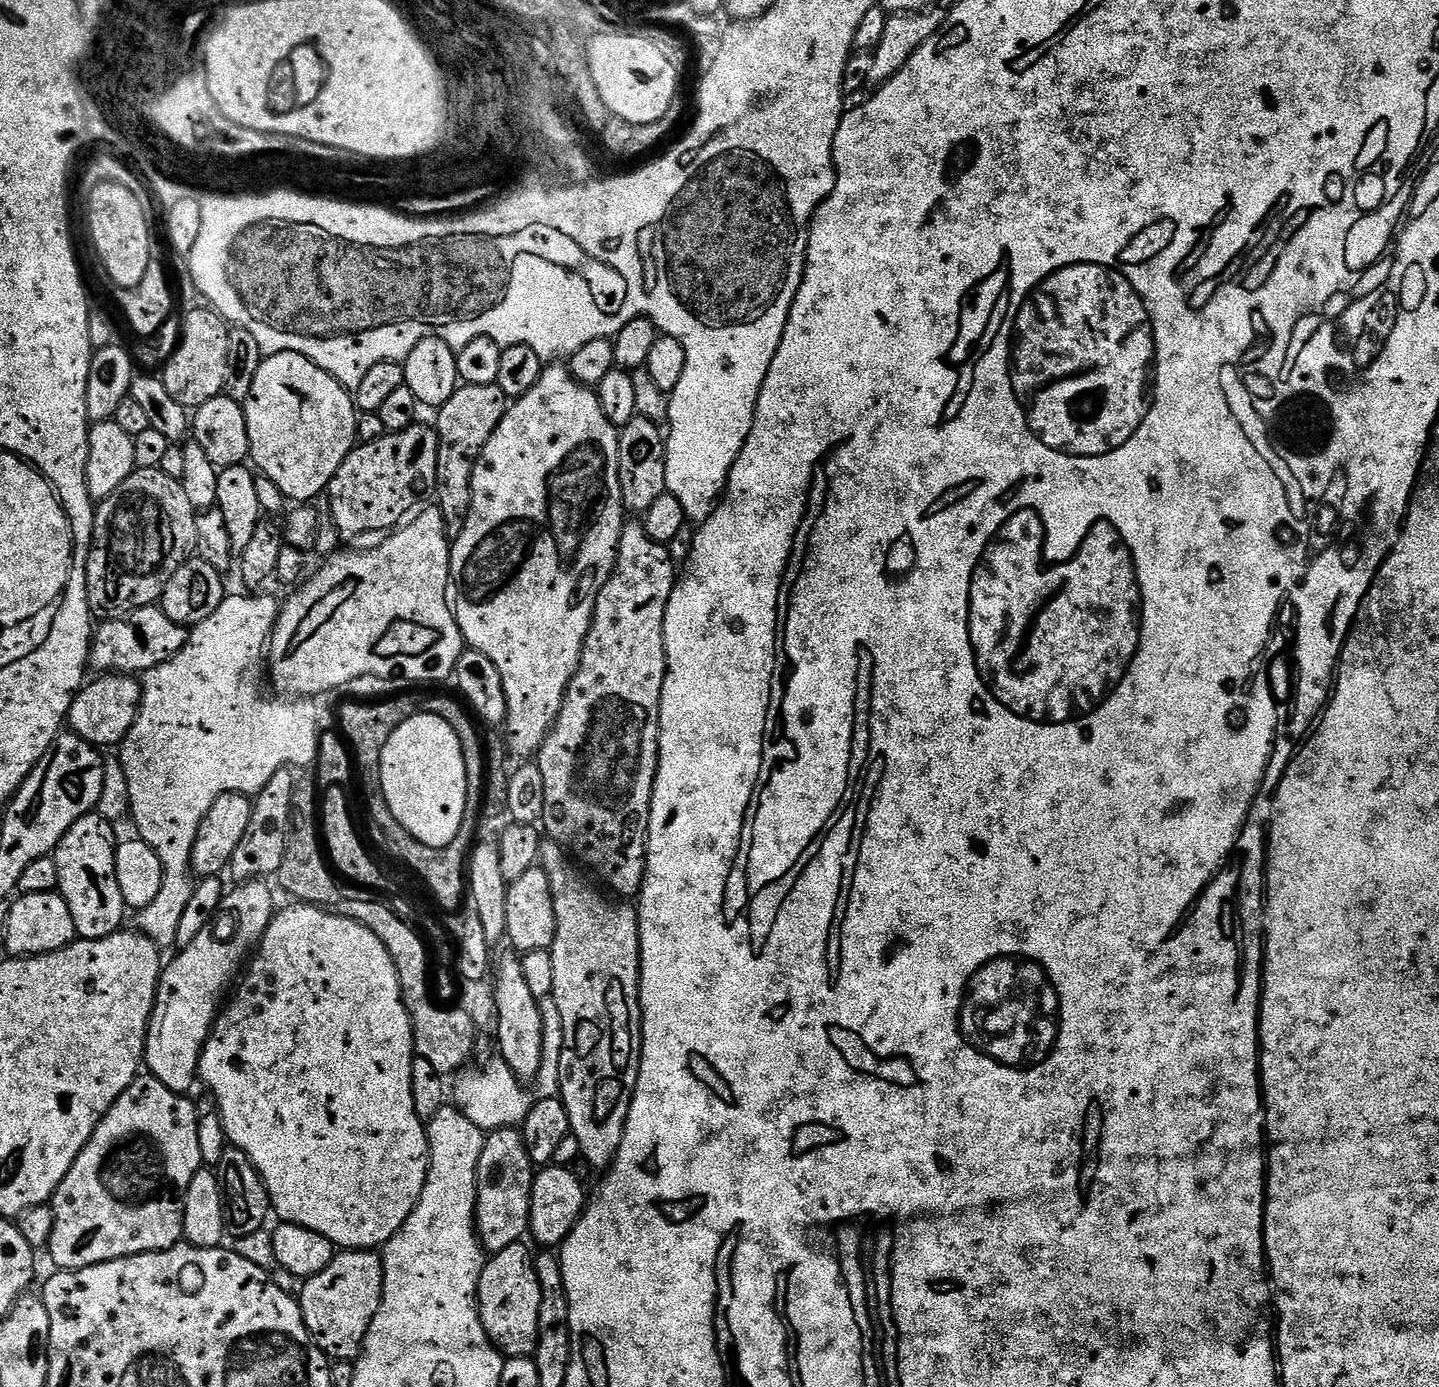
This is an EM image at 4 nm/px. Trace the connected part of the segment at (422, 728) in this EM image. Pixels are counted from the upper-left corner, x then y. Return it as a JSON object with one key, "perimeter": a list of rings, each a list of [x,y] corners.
{"perimeter":[[[417,712],[415,716],[402,722],[394,734],[390,734],[390,742],[380,755],[380,794],[389,806],[393,815],[418,843],[428,847],[448,847],[458,836],[459,827],[466,814],[467,770],[464,751],[466,744],[460,741],[451,719],[444,719],[432,712]]]}

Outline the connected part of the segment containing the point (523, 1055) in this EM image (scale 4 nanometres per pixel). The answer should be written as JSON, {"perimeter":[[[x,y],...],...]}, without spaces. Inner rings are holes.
{"perimeter":[[[508,950],[500,961],[495,961],[494,975],[490,983],[495,1004],[494,1029],[496,1028],[496,1044],[500,1047],[499,1059],[504,1060],[508,1069],[521,1082],[535,1081],[540,1073],[540,1062],[546,1050],[544,1016],[540,1013],[541,1001],[536,1000],[534,994],[530,994],[526,978],[522,975],[520,956],[515,951]]]}

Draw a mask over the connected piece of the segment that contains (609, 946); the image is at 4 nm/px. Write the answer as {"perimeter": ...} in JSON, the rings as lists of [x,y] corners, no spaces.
{"perimeter":[[[545,839],[540,845],[539,865],[545,872],[549,889],[552,892],[552,902],[554,918],[556,919],[556,936],[553,938],[550,951],[552,961],[554,962],[554,990],[552,991],[551,1003],[556,1003],[556,1012],[560,1015],[560,1090],[559,1100],[564,1104],[566,1114],[569,1115],[569,1126],[571,1134],[578,1140],[580,1147],[580,1156],[582,1160],[592,1168],[604,1170],[612,1163],[613,1156],[616,1155],[617,1148],[620,1147],[620,1139],[626,1126],[626,1118],[630,1102],[632,1101],[632,1092],[636,1088],[636,1079],[640,1073],[640,921],[638,912],[631,903],[617,902],[615,899],[607,900],[600,892],[595,892],[590,885],[578,874],[577,870],[568,862],[569,857],[565,849],[553,840]]]}

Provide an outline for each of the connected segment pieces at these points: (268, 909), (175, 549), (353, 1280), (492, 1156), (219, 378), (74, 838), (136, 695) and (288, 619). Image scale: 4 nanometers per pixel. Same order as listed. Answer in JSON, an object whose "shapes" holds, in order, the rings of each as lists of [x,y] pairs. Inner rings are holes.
{"shapes":[[[[263,879],[237,883],[236,889],[233,892],[231,889],[221,900],[220,909],[212,913],[212,920],[202,926],[198,938],[183,945],[180,953],[163,965],[156,1005],[148,1023],[144,1064],[147,1071],[158,1078],[162,1086],[170,1086],[170,1090],[191,1093],[192,1083],[197,1083],[200,1071],[200,1051],[212,1033],[222,1004],[220,995],[270,926],[274,915],[272,892],[264,884],[267,883]]],[[[137,468],[110,494],[99,501],[92,527],[92,548],[88,551],[88,604],[93,617],[118,620],[140,608],[153,607],[163,596],[170,578],[196,550],[196,517],[190,498],[178,480],[161,468]]],[[[376,1250],[337,1251],[326,1270],[303,1281],[298,1292],[302,1318],[312,1333],[312,1341],[324,1351],[329,1361],[359,1360],[383,1293],[384,1262],[381,1253]]],[[[500,1128],[485,1135],[482,1158],[476,1167],[476,1234],[485,1253],[506,1250],[506,1246],[521,1243],[529,1235],[533,1175],[533,1162],[516,1128]]],[[[208,306],[203,307],[192,308],[182,316],[176,349],[162,366],[162,379],[167,393],[187,410],[198,409],[210,402],[210,398],[221,395],[226,382],[226,349],[230,325],[219,312]]],[[[99,814],[78,818],[74,826],[60,840],[54,853],[58,866],[60,897],[70,906],[76,934],[82,940],[101,940],[121,931],[126,913],[122,890],[116,873],[117,840],[113,821]]],[[[100,674],[95,677],[97,680],[85,683],[80,691],[76,694],[76,699],[72,701],[70,710],[68,711],[67,727],[75,732],[77,736],[81,736],[86,742],[97,746],[105,746],[104,744],[113,744],[119,746],[124,740],[124,736],[131,728],[131,724],[135,721],[135,716],[139,712],[141,681],[133,678],[128,674]]],[[[431,507],[426,509],[425,512],[417,511],[407,523],[397,527],[391,534],[385,535],[381,539],[385,540],[377,548],[368,548],[365,552],[339,550],[333,553],[332,556],[327,557],[321,563],[324,565],[312,577],[309,575],[293,591],[297,592],[288,601],[283,601],[266,647],[266,672],[270,677],[271,687],[273,684],[280,691],[277,693],[288,698],[317,698],[316,696],[322,695],[323,692],[332,692],[335,688],[346,687],[351,680],[356,680],[359,676],[401,676],[404,680],[444,680],[447,676],[449,679],[455,673],[456,663],[462,653],[466,651],[466,645],[464,635],[460,633],[460,627],[456,621],[453,605],[450,603],[450,577],[452,574],[450,540],[446,535],[444,519],[439,507]]]]}

